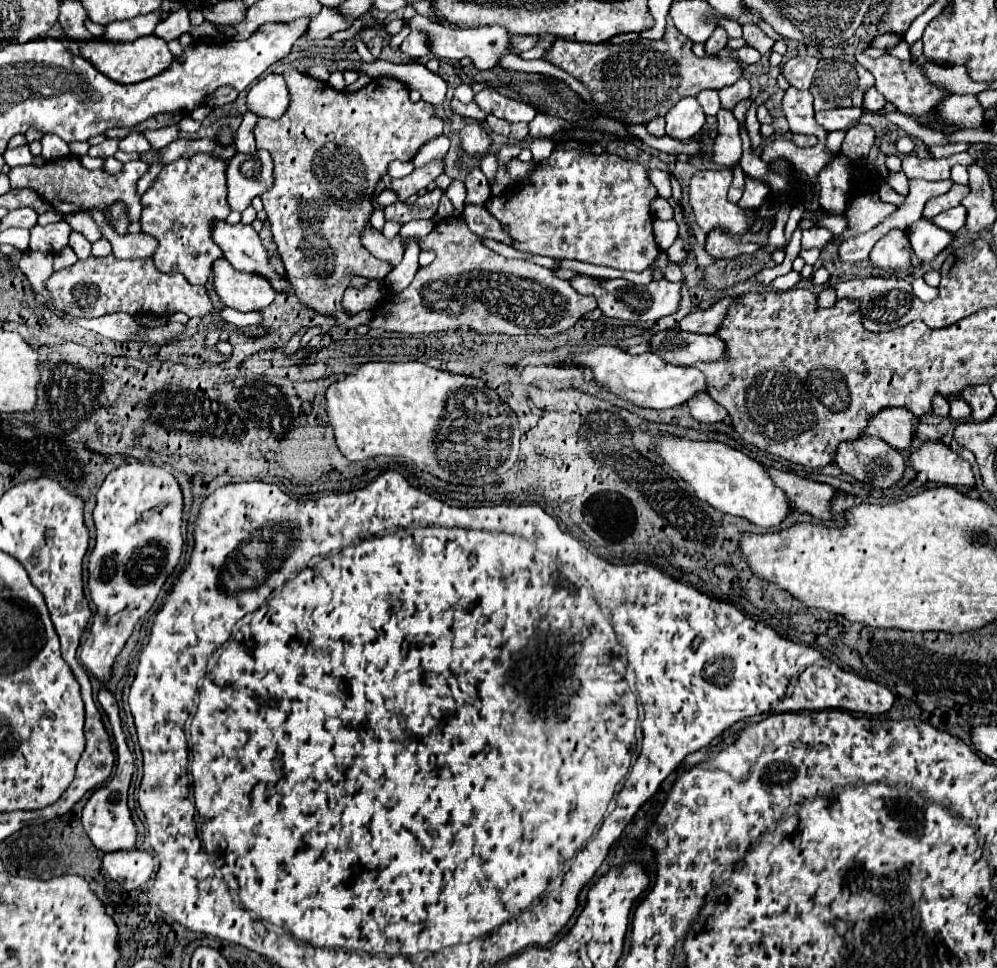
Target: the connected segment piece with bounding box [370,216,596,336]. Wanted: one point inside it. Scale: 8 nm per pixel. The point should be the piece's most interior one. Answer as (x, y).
(467, 283)

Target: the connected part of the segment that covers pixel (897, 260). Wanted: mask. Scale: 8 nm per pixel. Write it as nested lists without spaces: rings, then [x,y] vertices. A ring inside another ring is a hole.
[[[894,228],[874,244],[868,262],[878,268],[908,270],[910,258],[912,258],[912,244],[908,232]]]

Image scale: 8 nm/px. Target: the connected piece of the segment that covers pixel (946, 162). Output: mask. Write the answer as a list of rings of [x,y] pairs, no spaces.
[[[962,152],[950,158],[916,158],[914,154],[906,154],[902,158],[902,170],[908,178],[922,178],[922,180],[946,180],[950,176],[950,168],[954,164],[972,164],[972,158]]]

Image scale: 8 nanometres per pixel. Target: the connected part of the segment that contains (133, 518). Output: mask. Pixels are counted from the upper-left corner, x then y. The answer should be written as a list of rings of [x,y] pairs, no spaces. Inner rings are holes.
[[[152,462],[122,464],[120,468],[112,470],[106,476],[104,484],[96,494],[96,508],[94,508],[96,546],[88,560],[88,572],[90,572],[88,590],[92,602],[96,604],[96,614],[90,628],[90,636],[82,646],[80,660],[86,666],[86,670],[92,672],[102,684],[110,680],[116,656],[122,652],[124,644],[134,632],[136,622],[152,608],[164,580],[176,568],[182,556],[182,546],[184,546],[184,538],[180,532],[182,514],[184,514],[184,498],[178,480],[168,470]]]

